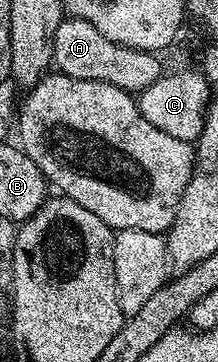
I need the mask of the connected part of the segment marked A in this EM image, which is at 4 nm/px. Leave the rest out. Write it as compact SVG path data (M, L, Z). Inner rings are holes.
M63 18L60 26L56 26L53 67L66 76L92 82L108 82L120 90L137 94L163 76L164 67L158 60L161 59L155 53L132 50L104 38L104 34L100 34L100 30L96 30L96 26L87 20Z

